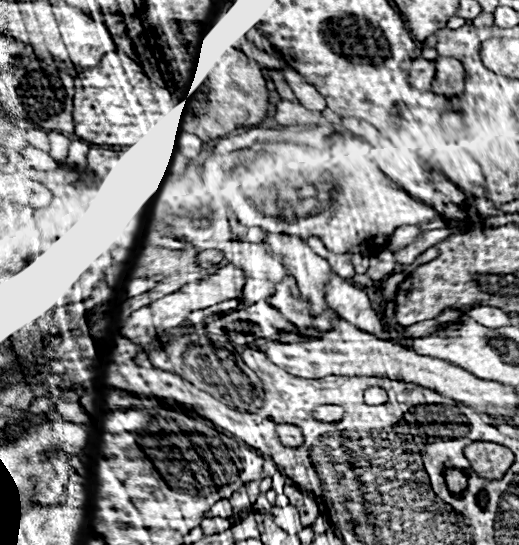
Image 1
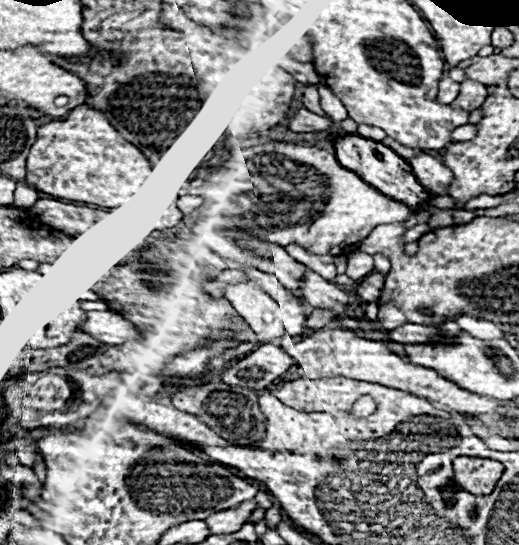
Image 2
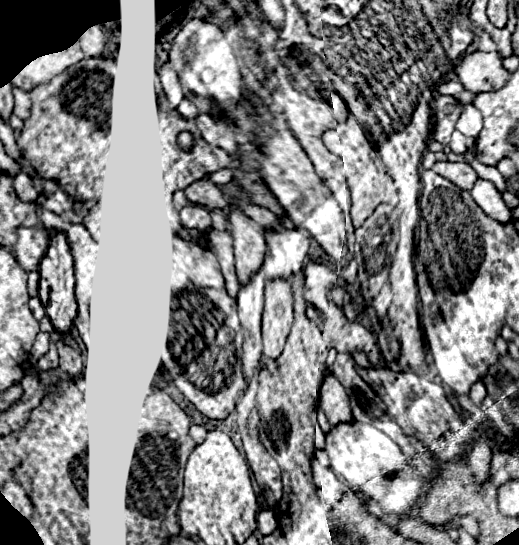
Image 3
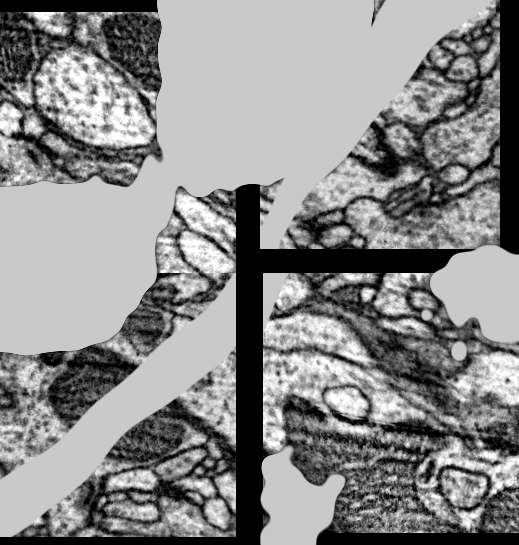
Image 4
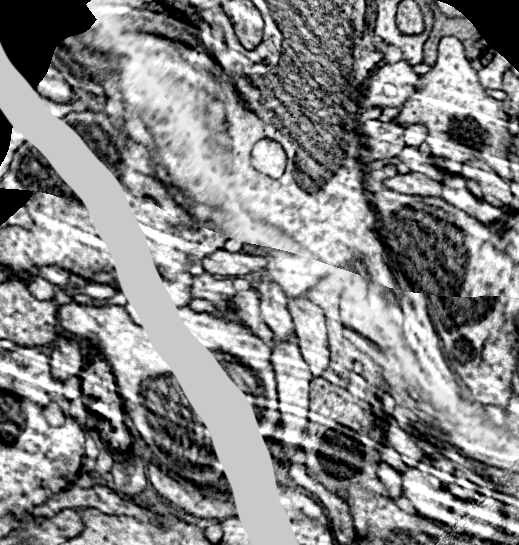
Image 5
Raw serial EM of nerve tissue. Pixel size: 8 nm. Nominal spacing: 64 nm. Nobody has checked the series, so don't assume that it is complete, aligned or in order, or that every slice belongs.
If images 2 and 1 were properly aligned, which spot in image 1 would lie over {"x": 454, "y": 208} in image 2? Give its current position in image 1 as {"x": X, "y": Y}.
{"x": 488, "y": 212}

